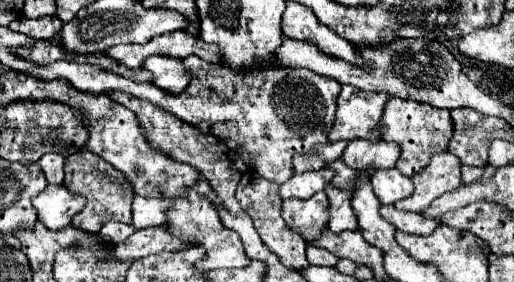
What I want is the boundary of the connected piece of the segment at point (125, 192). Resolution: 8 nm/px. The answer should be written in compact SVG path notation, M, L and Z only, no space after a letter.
M92 163L90 167L78 167L78 169L66 169L64 165L64 187L70 189L72 193L78 193L82 197L86 197L86 207L82 209L82 213L78 213L78 217L74 217L72 227L80 229L80 231L88 231L88 233L98 233L100 227L108 221L120 221L120 223L132 223L132 211L130 211L130 203L134 197L134 191L130 187L130 183L126 181L126 177L116 171L114 167L104 169L108 165L100 165L100 163Z

